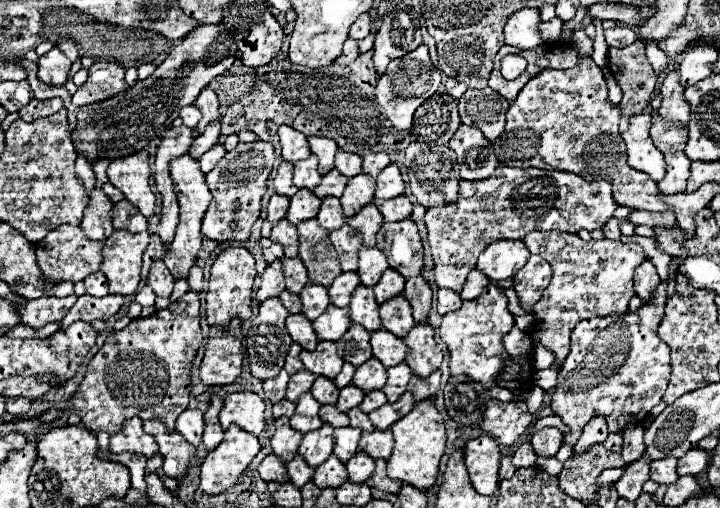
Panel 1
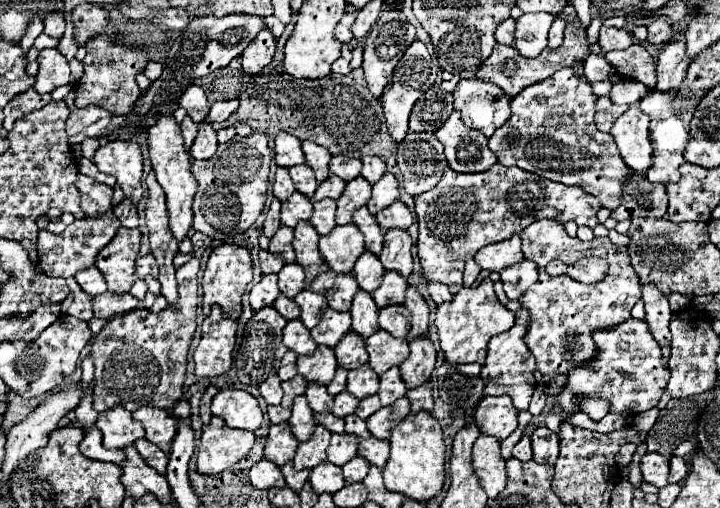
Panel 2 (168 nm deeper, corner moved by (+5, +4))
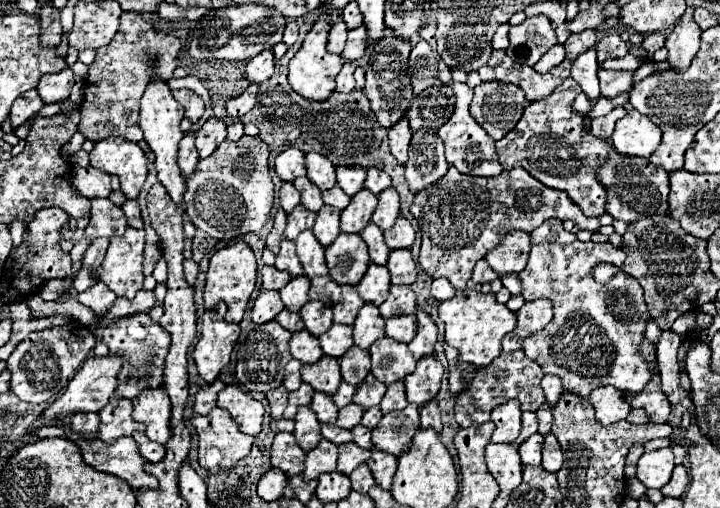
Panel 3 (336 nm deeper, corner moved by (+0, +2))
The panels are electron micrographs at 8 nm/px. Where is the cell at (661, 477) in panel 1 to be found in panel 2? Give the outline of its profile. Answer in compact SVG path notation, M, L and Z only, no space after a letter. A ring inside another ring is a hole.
M646 452L642 456L642 462L640 462L644 482L650 482L650 484L654 484L658 488L666 486L668 484L668 470L670 470L668 464L670 464L670 458L654 454L654 452L652 454Z

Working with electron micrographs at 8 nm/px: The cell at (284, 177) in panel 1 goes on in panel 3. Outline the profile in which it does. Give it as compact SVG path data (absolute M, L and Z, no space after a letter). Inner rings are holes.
M283 182L281 190L279 190L279 200L281 200L281 208L285 210L285 214L289 214L299 204L299 194L291 186L291 182Z

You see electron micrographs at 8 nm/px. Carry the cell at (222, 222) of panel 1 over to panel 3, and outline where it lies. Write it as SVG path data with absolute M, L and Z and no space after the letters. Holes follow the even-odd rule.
M243 136L237 142L223 140L211 156L199 160L195 174L187 178L183 198L189 220L215 240L233 240L241 234L261 230L273 206L273 182L267 158L269 148L259 136Z

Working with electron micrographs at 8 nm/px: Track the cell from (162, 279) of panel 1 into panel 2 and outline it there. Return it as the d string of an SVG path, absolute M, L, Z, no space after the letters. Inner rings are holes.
M152 254L138 258L138 260L136 260L136 274L138 274L140 278L146 278L146 276L152 276L152 278L156 278L156 276L158 276L156 258L154 258Z

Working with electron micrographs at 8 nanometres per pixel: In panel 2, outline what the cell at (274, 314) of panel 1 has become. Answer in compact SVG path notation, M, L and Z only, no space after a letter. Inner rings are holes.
M264 306L260 310L256 310L254 316L246 322L246 328L242 334L242 344L240 344L236 360L234 360L234 364L238 368L238 380L242 384L256 386L256 384L268 380L272 374L278 372L280 360L288 350L282 342L284 324L286 324L286 318L280 316L280 312L276 312L274 306Z

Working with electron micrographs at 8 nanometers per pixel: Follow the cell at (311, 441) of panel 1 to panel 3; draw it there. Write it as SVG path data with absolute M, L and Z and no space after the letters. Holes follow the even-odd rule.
M321 440L319 446L313 448L313 450L305 456L303 480L305 480L305 482L317 480L321 474L333 472L335 466L337 466L337 446L333 446L333 442Z

